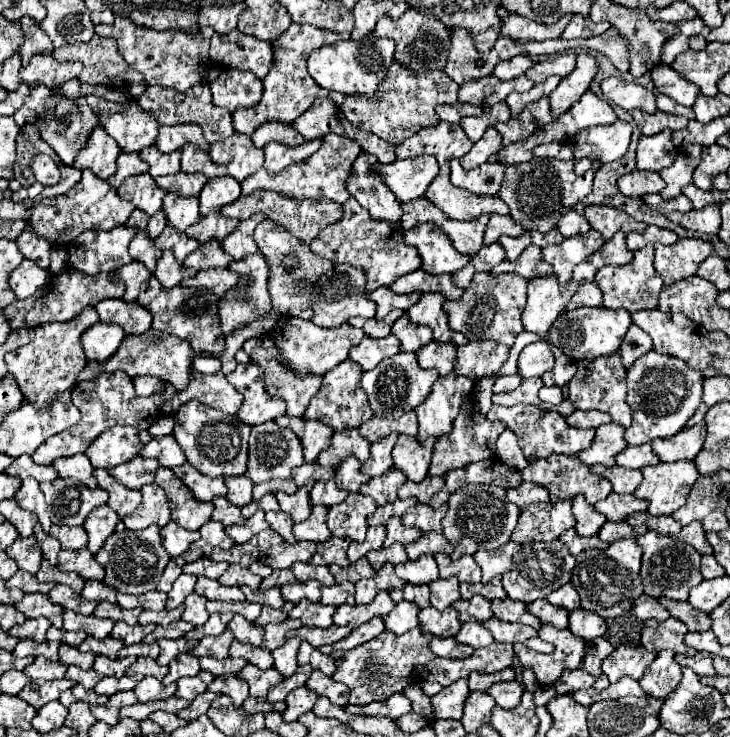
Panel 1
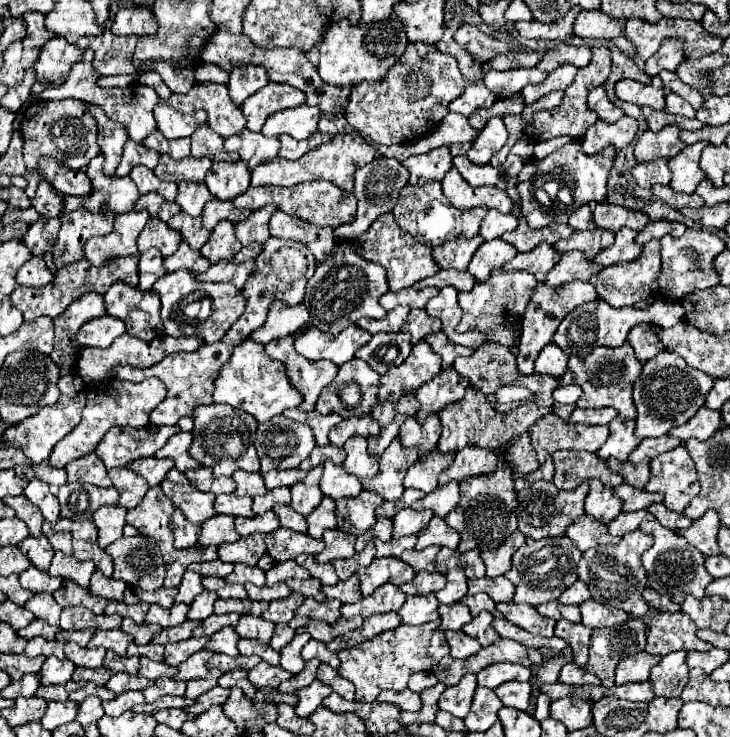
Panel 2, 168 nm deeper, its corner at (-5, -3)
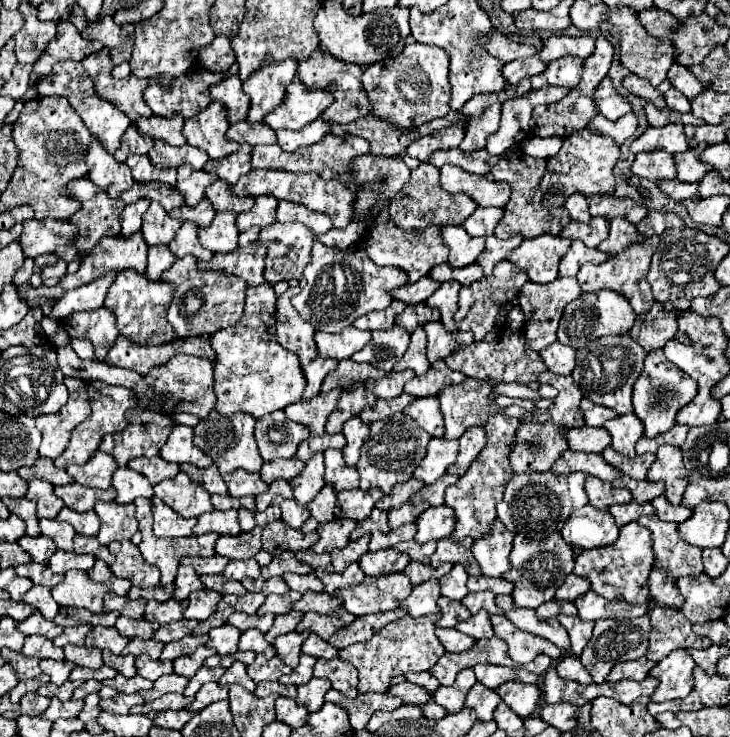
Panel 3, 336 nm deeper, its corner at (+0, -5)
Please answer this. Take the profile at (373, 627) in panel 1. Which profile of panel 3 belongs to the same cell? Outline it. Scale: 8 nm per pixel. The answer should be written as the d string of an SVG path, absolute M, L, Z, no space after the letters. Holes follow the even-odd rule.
M400 607L396 611L388 611L388 613L372 613L372 615L364 615L358 617L352 625L340 629L338 633L334 633L328 641L338 647L338 649L346 649L352 643L362 643L362 641L370 641L374 633L378 633L384 625L404 617L406 611Z

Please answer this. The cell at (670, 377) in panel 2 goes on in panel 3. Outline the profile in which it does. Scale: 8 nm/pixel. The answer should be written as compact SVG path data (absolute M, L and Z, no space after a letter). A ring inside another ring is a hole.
M662 349L648 353L644 361L644 371L634 383L634 413L644 423L644 435L658 437L666 433L676 423L676 413L680 411L680 407L684 407L696 397L696 389L696 381L692 381L692 377L688 377L680 367L672 365L664 357Z

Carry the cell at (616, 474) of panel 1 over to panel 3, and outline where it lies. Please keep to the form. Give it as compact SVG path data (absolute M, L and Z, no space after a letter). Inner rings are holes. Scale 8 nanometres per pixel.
M612 447L604 449L602 457L606 459L606 463L610 463L612 467L620 469L622 473L626 473L634 479L646 479L646 473L648 473L652 461L656 459L656 455L652 455L652 453L644 453L644 455L636 455L636 457L624 457L622 453L616 453Z

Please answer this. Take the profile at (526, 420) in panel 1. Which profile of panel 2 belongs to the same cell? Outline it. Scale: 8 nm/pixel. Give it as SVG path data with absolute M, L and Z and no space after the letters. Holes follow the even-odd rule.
M553 413L545 415L529 429L529 437L531 437L533 449L537 451L539 463L545 463L545 459L557 449L573 449L573 451L591 451L593 453L607 441L607 435L609 435L609 427L569 425Z

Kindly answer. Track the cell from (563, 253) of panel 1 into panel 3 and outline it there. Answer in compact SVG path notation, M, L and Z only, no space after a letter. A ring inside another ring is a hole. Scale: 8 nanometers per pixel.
M592 217L588 223L570 221L560 231L560 237L572 239L572 241L582 239L586 243L586 247L598 247L608 237L608 225L610 225L610 221L606 217Z

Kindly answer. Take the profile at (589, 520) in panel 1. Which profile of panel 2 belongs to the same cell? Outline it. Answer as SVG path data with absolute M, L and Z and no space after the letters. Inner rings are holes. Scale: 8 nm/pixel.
M589 481L589 495L585 499L585 515L597 519L599 523L609 525L621 513L621 499L613 495L609 487L601 481Z

